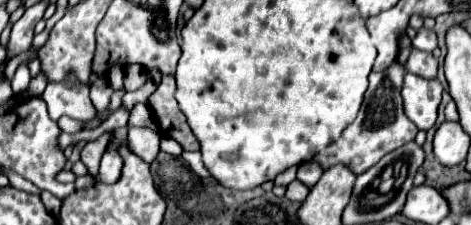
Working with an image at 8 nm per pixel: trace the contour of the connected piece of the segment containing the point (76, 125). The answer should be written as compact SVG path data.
M67 116L61 117L58 121L58 125L65 133L75 133L84 128L84 122L71 119Z

